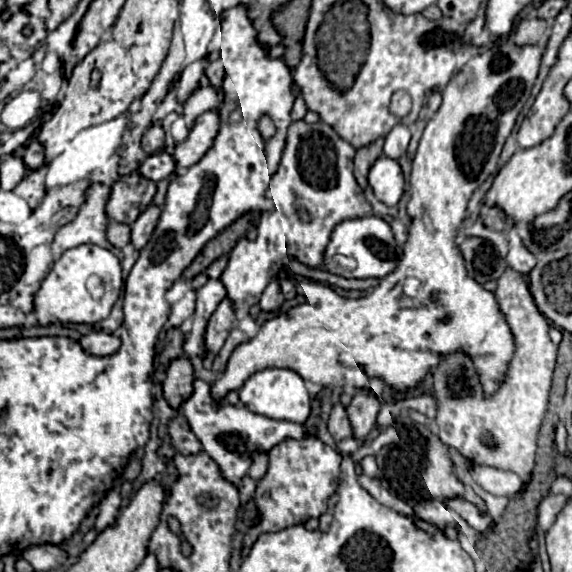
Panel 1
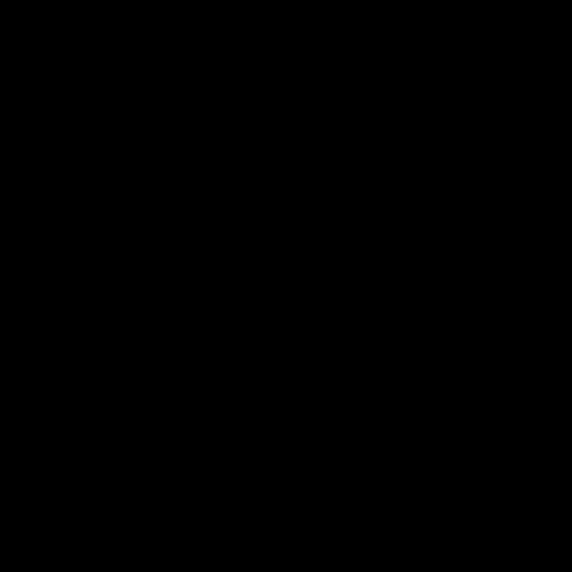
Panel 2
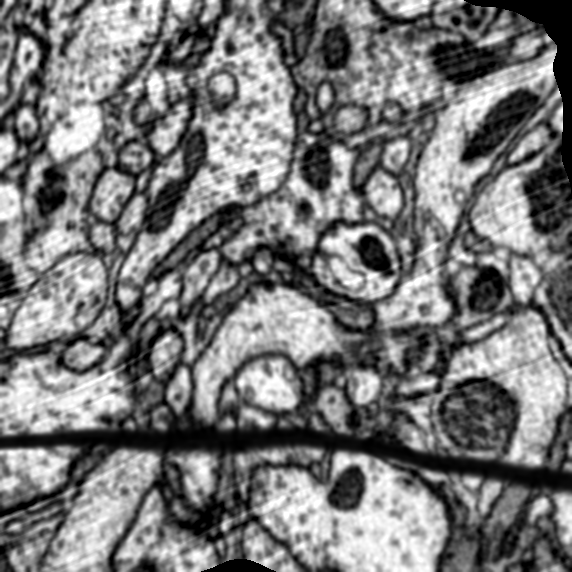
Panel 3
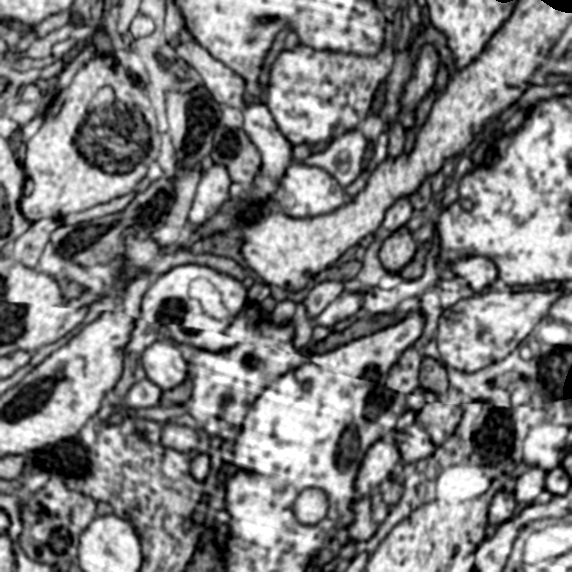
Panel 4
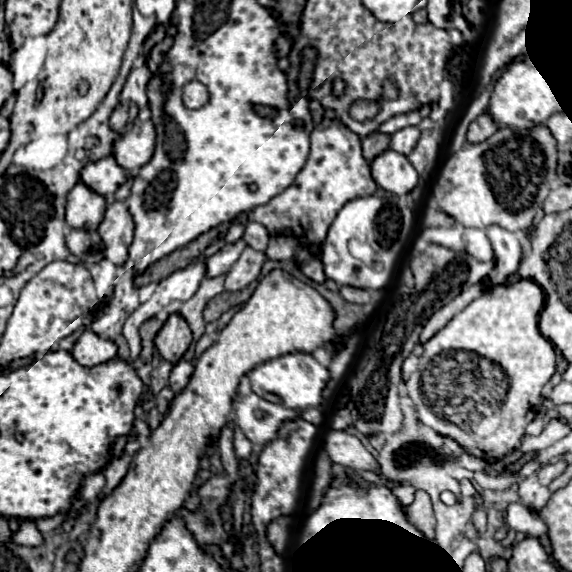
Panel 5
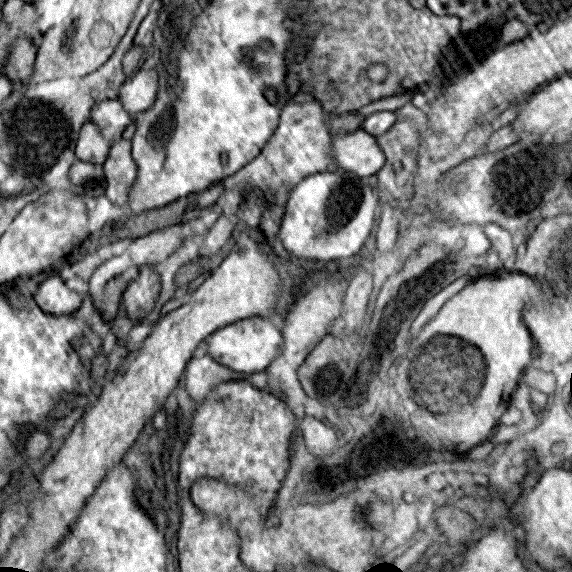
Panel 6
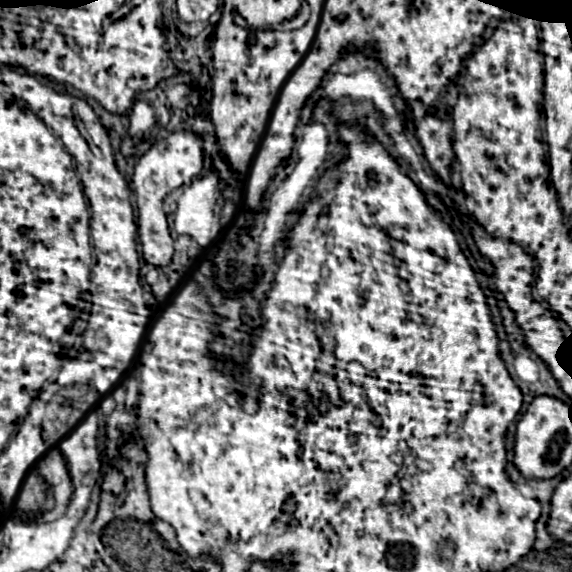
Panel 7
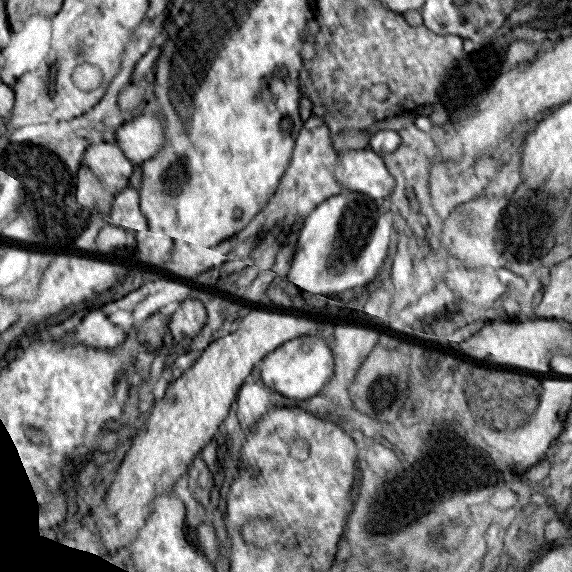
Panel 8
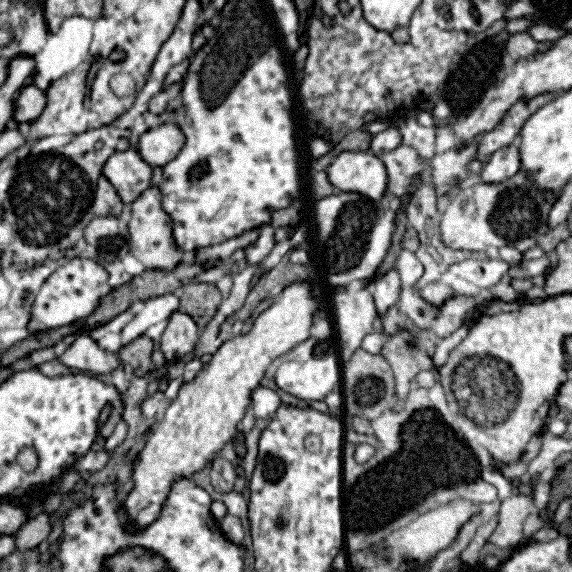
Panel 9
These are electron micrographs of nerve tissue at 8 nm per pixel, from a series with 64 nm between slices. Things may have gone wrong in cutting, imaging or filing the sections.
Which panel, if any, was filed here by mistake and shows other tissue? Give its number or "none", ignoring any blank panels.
7

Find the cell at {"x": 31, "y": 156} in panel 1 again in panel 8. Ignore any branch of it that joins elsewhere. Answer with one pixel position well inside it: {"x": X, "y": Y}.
{"x": 0, "y": 99}

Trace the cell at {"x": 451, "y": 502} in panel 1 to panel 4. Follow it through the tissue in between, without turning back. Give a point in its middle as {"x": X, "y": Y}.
{"x": 141, "y": 25}

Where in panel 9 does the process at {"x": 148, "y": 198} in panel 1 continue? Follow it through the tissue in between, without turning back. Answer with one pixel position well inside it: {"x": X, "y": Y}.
{"x": 108, "y": 203}

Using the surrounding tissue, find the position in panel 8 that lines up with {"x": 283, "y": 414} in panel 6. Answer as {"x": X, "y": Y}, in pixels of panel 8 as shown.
{"x": 342, "y": 440}

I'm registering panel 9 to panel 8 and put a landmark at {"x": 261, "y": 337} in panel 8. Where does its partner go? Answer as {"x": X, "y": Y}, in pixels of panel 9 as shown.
{"x": 272, "y": 340}

